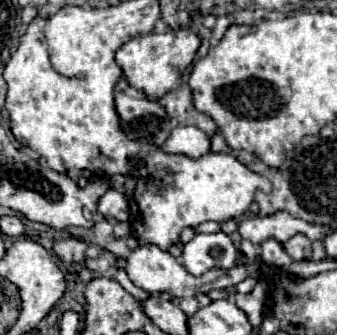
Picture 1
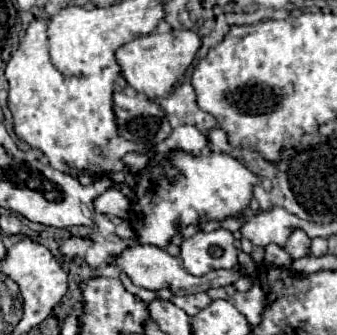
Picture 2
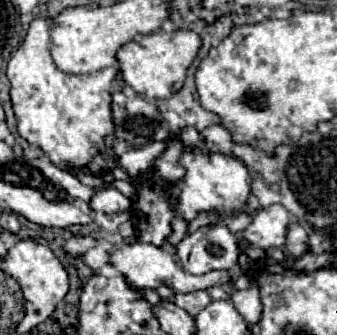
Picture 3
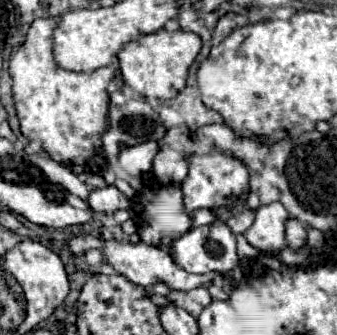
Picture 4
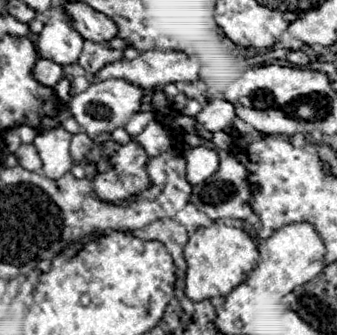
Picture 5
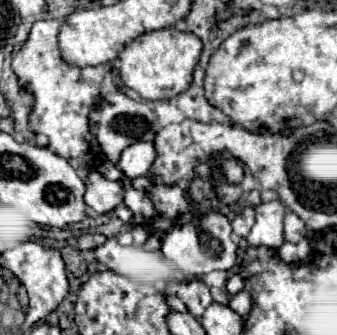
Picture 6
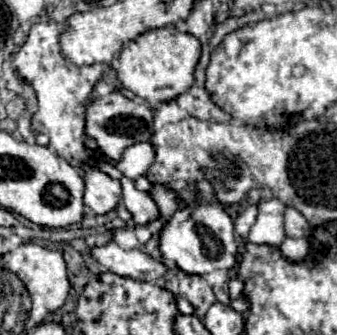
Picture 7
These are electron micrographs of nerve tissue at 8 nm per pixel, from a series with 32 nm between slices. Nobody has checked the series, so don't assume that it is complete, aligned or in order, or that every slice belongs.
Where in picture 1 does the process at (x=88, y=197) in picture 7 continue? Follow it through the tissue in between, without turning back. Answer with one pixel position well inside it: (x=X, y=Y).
(x=114, y=205)

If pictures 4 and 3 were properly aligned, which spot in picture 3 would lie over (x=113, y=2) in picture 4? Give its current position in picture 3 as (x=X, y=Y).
(x=113, y=2)

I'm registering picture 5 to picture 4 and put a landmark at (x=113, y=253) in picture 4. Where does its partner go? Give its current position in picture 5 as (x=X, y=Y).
(x=187, y=67)

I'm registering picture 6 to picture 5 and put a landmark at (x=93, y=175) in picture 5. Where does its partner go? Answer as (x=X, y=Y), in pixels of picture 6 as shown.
(x=241, y=190)

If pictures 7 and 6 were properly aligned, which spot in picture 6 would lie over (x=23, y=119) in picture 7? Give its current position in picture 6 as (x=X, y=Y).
(x=24, y=117)

